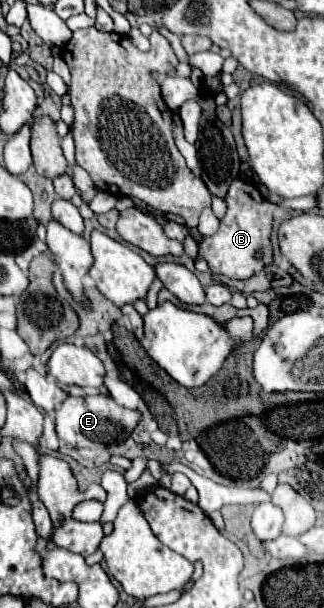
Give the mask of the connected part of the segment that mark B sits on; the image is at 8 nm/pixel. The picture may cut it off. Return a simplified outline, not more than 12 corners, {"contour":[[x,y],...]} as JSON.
{"contour":[[237,177],[199,255],[247,279],[273,263],[277,205]]}

